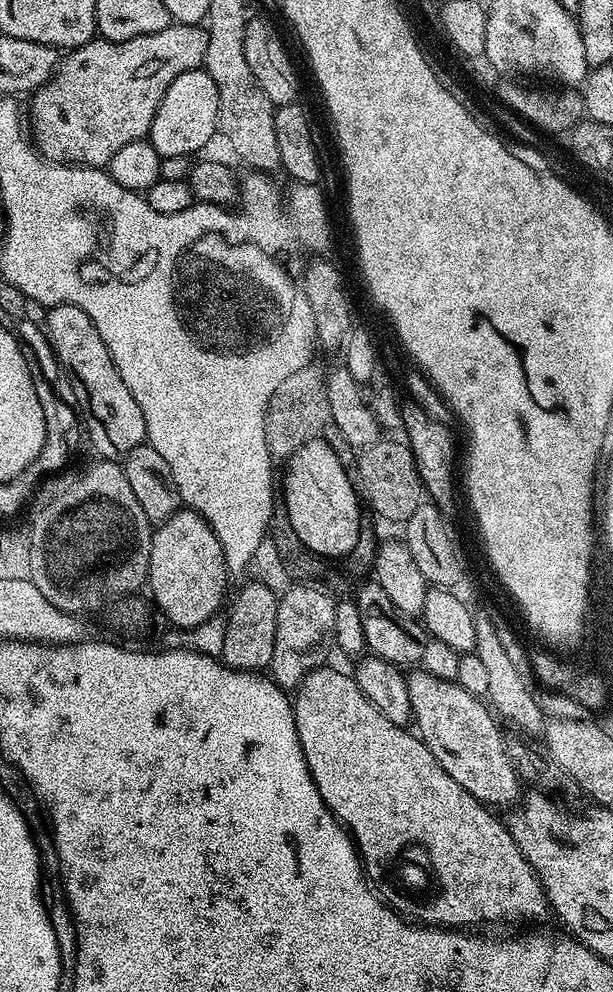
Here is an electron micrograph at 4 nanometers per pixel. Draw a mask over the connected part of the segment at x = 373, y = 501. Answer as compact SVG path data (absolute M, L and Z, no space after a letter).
M381 438L370 449L359 453L360 462L354 468L354 476L358 481L358 492L361 497L384 520L400 520L407 522L410 514L418 510L425 499L425 490L420 481L415 458L407 443Z

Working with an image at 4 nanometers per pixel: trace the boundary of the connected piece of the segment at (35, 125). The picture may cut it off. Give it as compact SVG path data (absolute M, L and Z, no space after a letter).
M169 24L166 30L158 30L158 34L142 34L138 38L130 38L121 44L115 44L113 40L103 38L93 38L88 43L83 44L81 48L73 48L67 53L68 56L64 61L55 65L51 78L46 81L35 92L31 93L32 100L32 132L30 128L30 140L34 145L35 151L44 157L45 161L54 164L75 164L81 168L103 168L107 169L108 163L114 158L114 154L118 154L118 150L122 150L122 146L130 146L130 142L142 140L147 137L150 126L154 122L154 114L158 110L158 106L162 102L162 98L166 94L166 90L170 86L170 82L174 82L174 78L178 78L178 74L186 74L190 70L201 67L204 63L204 55L206 54L206 42L208 41L207 31L199 24Z

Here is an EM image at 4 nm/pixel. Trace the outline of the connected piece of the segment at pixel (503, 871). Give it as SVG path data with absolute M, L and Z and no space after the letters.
M332 667L315 668L313 672L306 674L299 688L295 689L292 713L298 730L298 742L302 746L306 766L318 786L318 794L322 794L322 802L326 802L328 809L348 829L360 854L365 877L374 885L381 901L409 921L419 922L424 926L443 926L449 930L460 930L468 926L464 924L480 924L483 920L532 920L535 916L542 915L544 911L547 913L550 905L544 897L544 887L540 885L540 880L530 866L530 862L526 862L522 850L518 850L514 838L508 832L507 823L503 819L499 820L498 817L491 816L488 813L491 811L485 805L466 790L462 790L462 786L458 786L458 782L454 782L454 778L450 778L450 774L442 770L438 758L430 754L430 750L419 735L411 731L408 733L407 727L390 722L390 718L378 714L378 710L368 701L366 694L358 690L355 679L349 673L347 676L346 673Z

